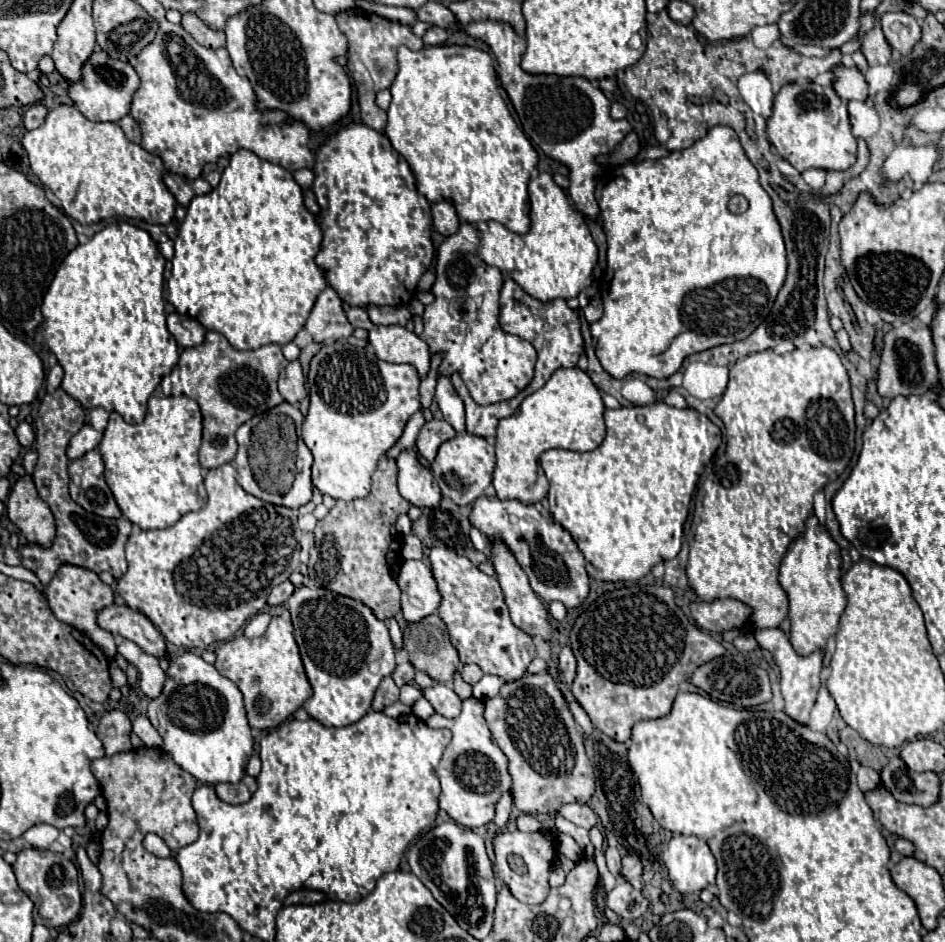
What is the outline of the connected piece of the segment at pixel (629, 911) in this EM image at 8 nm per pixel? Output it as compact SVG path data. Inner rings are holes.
M617 882L617 886L607 894L607 906L625 922L635 922L647 912L647 898L635 890L629 882Z

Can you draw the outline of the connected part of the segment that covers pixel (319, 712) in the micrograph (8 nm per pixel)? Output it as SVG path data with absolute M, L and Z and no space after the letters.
M297 586L287 606L295 626L295 642L313 686L313 696L303 704L305 712L327 728L357 722L371 708L381 678L395 670L395 652L385 622L377 620L361 602L325 588Z

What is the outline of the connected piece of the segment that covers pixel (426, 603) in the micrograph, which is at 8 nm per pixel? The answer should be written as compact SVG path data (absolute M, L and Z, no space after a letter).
M403 562L397 584L401 588L401 612L407 622L417 622L439 608L441 594L437 592L437 582L425 562Z

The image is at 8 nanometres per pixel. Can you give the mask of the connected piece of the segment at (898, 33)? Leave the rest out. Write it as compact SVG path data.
M889 12L881 16L883 34L891 46L891 50L907 56L913 52L913 46L921 40L919 22L905 12Z

